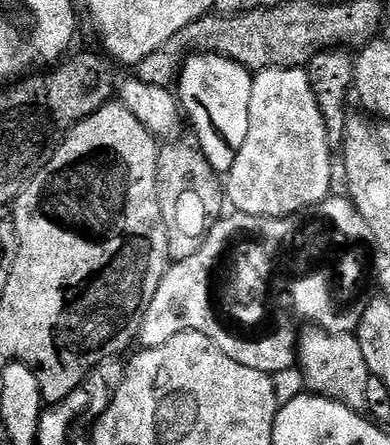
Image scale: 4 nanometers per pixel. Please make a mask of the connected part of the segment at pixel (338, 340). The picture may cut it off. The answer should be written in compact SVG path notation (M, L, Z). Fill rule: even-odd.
M308 327L298 339L298 367L311 392L343 402L357 411L367 404L365 391L370 380L368 367L358 339L353 334L330 333L319 327Z

